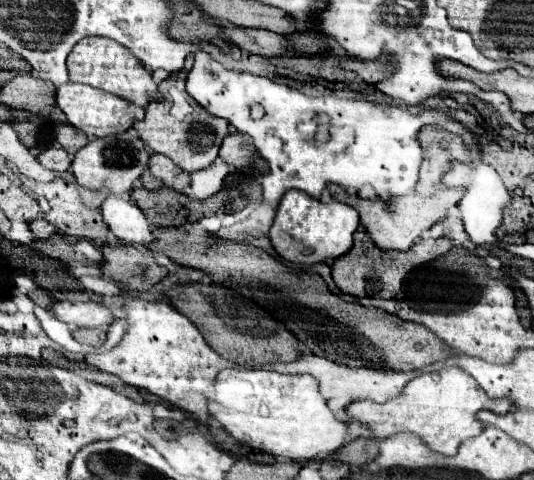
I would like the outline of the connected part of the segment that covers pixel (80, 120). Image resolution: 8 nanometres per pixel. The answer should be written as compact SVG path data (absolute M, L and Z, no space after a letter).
M64 84L58 88L56 94L56 102L60 106L60 110L66 114L68 122L82 130L88 138L106 138L106 136L116 136L126 132L136 120L144 120L144 108L130 104L128 100L122 100L118 96L112 96L110 92L98 90L98 88L90 88L86 84Z

